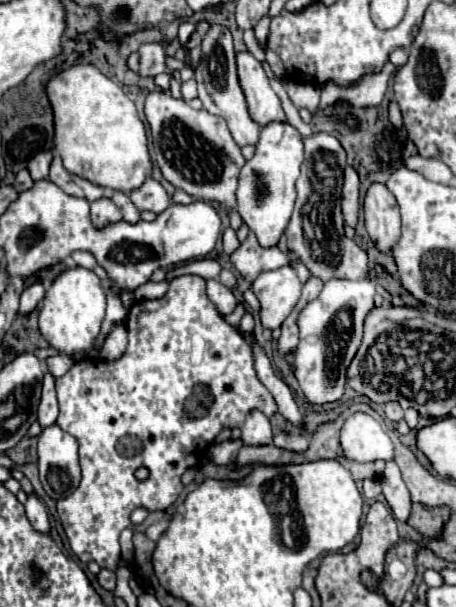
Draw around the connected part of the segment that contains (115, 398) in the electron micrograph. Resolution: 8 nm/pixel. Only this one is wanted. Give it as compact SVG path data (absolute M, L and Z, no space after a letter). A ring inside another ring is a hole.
M177 276L171 280L169 284L169 290L167 294L161 298L161 300L139 300L131 306L129 314L127 314L127 320L125 320L125 326L127 326L127 332L129 332L129 346L125 350L125 354L119 358L119 360L113 360L113 362L93 362L91 358L85 358L85 360L79 360L75 362L75 366L61 378L57 378L57 398L59 398L59 418L57 418L57 424L73 434L77 440L79 440L79 458L81 458L81 484L79 488L57 502L57 512L59 512L59 518L61 518L61 524L65 528L65 534L69 538L69 544L71 544L71 550L77 554L77 558L87 564L91 560L95 560L101 568L107 568L111 572L117 570L119 562L121 562L121 550L119 550L119 534L121 530L125 530L127 526L131 526L131 512L135 508L145 508L149 512L153 510L165 510L169 508L177 496L181 494L183 490L183 484L181 484L181 476L187 468L193 468L201 454L205 452L205 448L215 440L215 436L223 430L223 428L241 428L243 422L245 422L245 416L251 412L251 410L259 410L263 412L267 418L271 418L275 412L277 412L277 404L271 396L271 392L259 382L257 378L257 372L255 372L255 366L253 366L253 350L251 346L247 344L247 340L243 338L243 334L233 328L231 324L225 322L225 318L221 318L221 314L217 312L215 304L207 298L207 292L205 292L205 280L201 276ZM137 468L147 468L149 470L149 478L147 480L137 480L135 478L135 470Z

